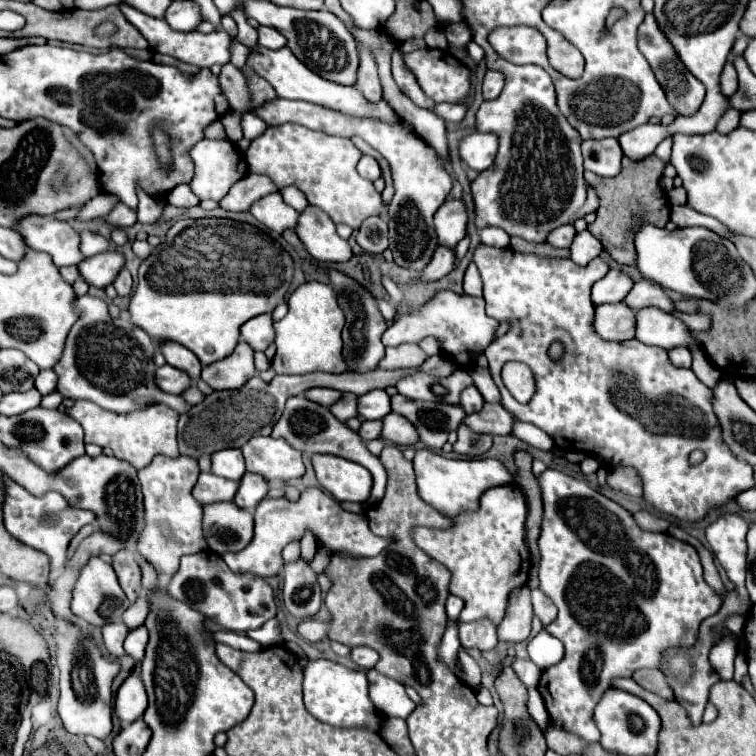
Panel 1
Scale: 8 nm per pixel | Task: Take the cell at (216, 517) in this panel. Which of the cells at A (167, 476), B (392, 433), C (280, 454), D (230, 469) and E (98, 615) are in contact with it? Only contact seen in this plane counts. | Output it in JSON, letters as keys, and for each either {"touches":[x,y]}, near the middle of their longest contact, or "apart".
{"A":{"touches":[202,529]},"B":"apart","C":"apart","D":"apart","E":"apart"}

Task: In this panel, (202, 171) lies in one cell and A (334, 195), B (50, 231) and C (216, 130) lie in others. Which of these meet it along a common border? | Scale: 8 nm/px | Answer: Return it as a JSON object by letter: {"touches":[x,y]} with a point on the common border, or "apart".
{"A":{"touches":[245,162]},"B":"apart","C":{"touches":[215,139]}}

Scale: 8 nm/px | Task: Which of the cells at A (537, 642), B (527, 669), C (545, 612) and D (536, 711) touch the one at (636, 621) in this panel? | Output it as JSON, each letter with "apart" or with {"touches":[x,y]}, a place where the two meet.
{"A":{"touches":[562,644]},"B":{"touches":[539,678]},"C":{"touches":[552,602]},"D":{"touches":[544,705]}}

